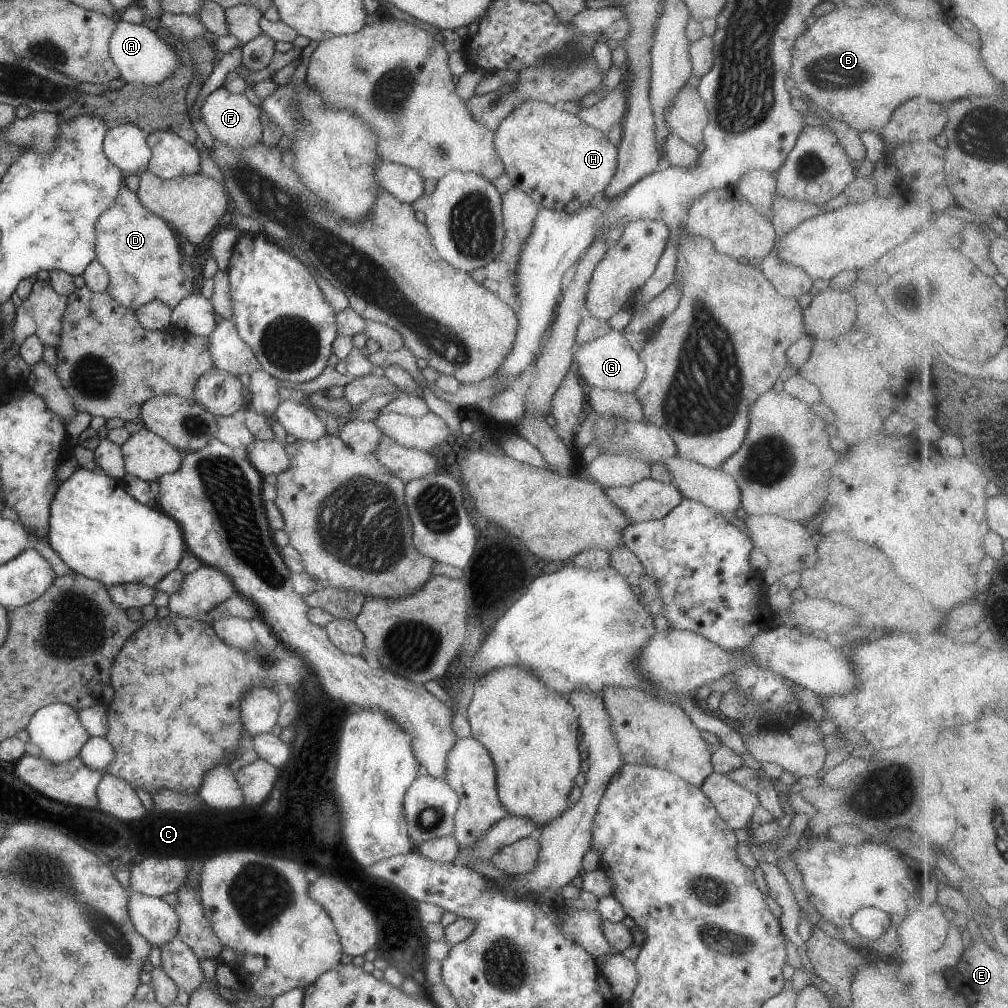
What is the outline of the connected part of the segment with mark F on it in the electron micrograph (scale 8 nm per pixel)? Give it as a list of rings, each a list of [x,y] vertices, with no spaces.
[[[219,87],[203,100],[200,113],[200,120],[207,126],[211,136],[233,150],[249,148],[253,144],[257,144],[262,138],[259,108],[251,104],[245,94],[233,94],[227,92],[224,87]]]

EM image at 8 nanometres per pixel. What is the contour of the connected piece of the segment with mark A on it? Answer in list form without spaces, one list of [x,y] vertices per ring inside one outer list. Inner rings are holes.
[[[122,20],[115,22],[115,28],[107,40],[107,50],[111,62],[115,64],[115,68],[119,72],[119,79],[125,83],[138,83],[143,85],[155,85],[163,82],[173,68],[177,66],[178,56],[174,50],[163,40],[159,40],[159,36],[155,31],[149,30],[145,25],[128,24]]]

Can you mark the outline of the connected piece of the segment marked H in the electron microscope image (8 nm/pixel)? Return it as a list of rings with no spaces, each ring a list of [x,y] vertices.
[[[527,100],[512,110],[507,118],[494,131],[493,147],[498,162],[503,166],[514,188],[521,190],[531,198],[539,208],[557,210],[558,212],[575,212],[581,206],[607,187],[616,170],[617,150],[605,133],[585,124],[560,106],[549,105],[540,101]]]

